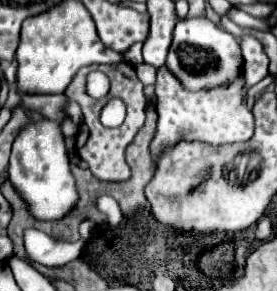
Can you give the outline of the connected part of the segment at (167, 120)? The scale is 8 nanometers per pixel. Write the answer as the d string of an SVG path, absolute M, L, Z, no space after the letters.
M163 66L157 70L155 82L157 94L157 134L151 142L151 156L157 158L161 150L173 146L181 140L199 140L207 144L229 144L229 142L245 142L253 136L253 114L247 108L247 92L245 92L245 76L237 76L229 84L221 88L209 88L201 92L189 92L181 88L179 80Z

